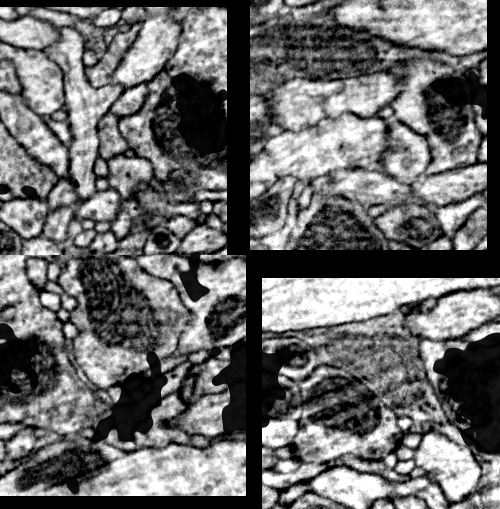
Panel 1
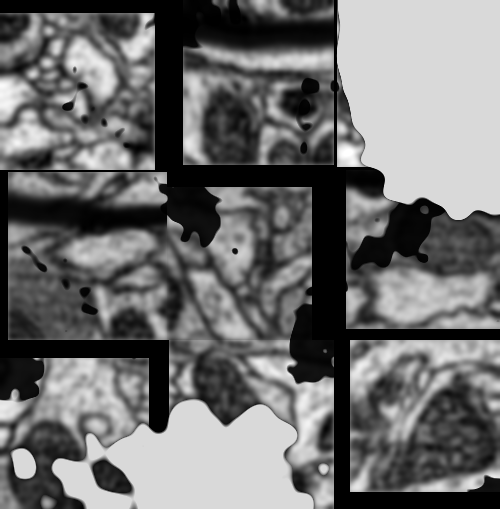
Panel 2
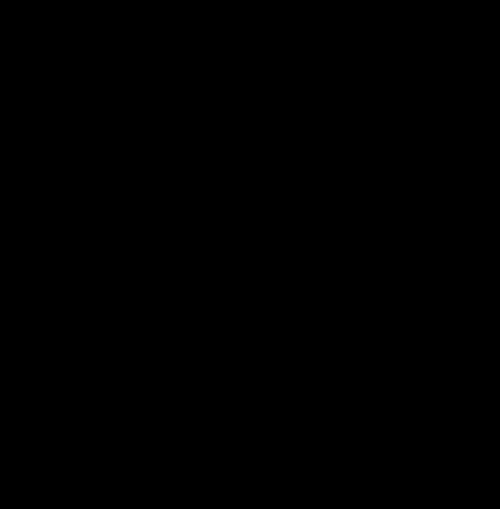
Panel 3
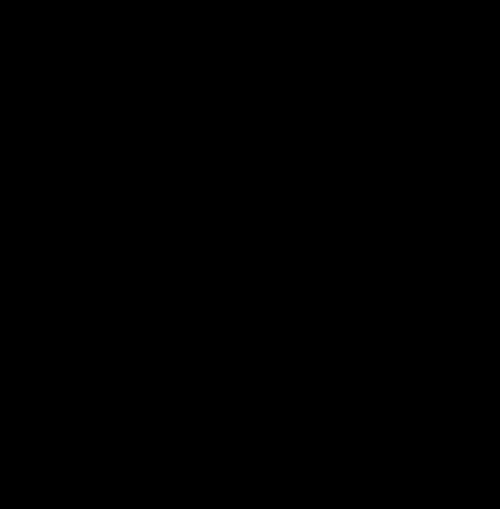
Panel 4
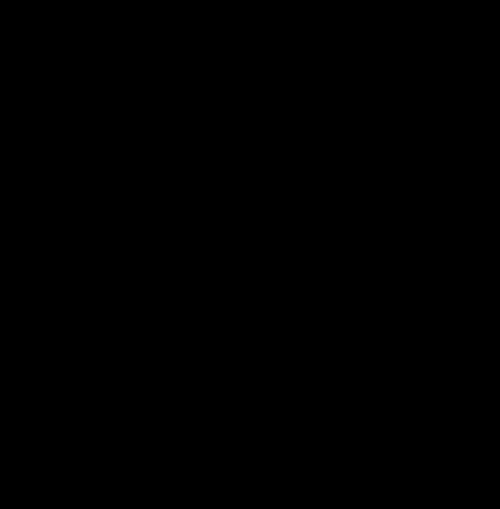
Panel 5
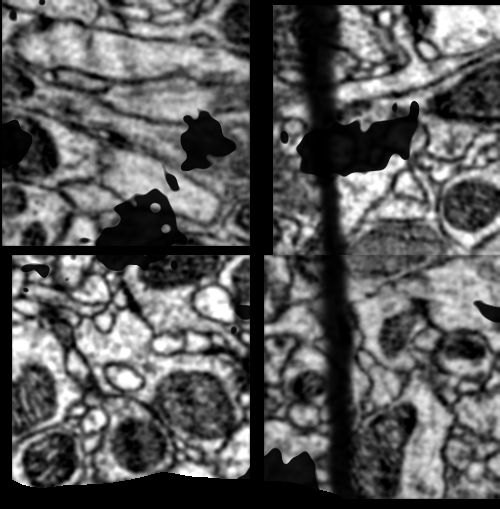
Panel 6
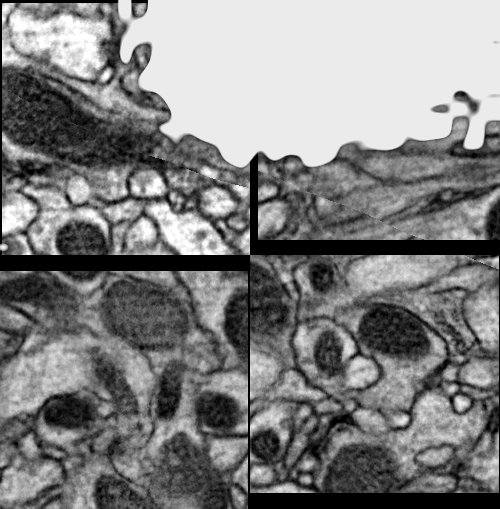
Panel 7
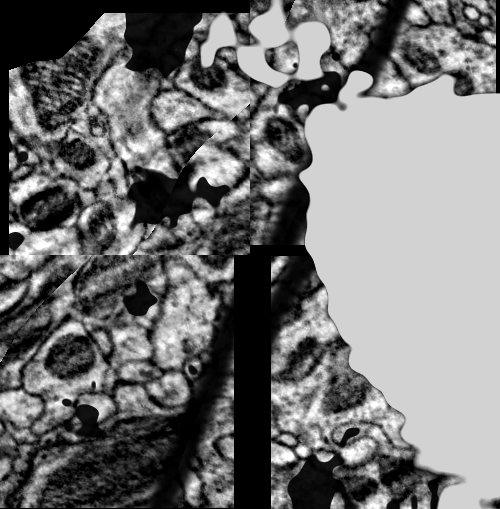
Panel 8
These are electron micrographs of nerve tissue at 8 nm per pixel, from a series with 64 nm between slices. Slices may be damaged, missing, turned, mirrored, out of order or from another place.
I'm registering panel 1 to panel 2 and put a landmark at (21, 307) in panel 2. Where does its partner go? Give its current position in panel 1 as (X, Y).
(353, 372)

